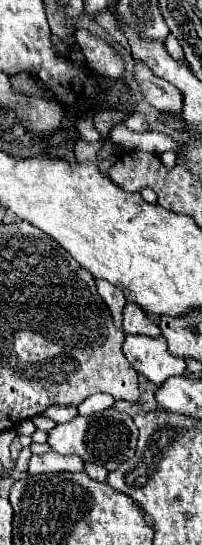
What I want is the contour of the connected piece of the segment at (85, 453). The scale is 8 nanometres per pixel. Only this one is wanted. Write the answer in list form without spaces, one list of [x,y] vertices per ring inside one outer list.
[[[107,409],[91,417],[77,415],[67,423],[55,425],[55,429],[49,431],[47,443],[51,445],[53,451],[61,455],[79,455],[85,463],[97,463],[103,465],[107,471],[115,471],[121,463],[125,463],[135,455],[137,427],[127,413],[117,409]]]

